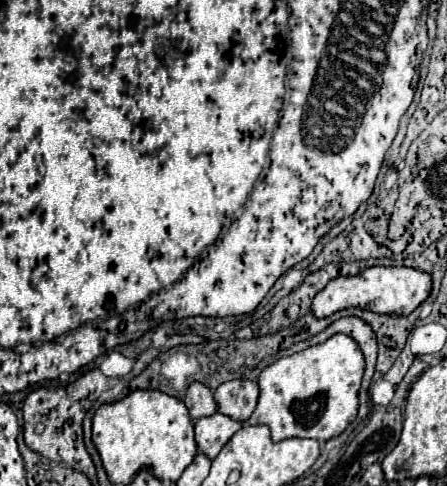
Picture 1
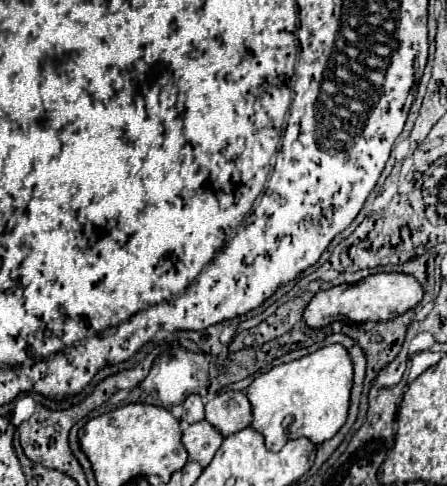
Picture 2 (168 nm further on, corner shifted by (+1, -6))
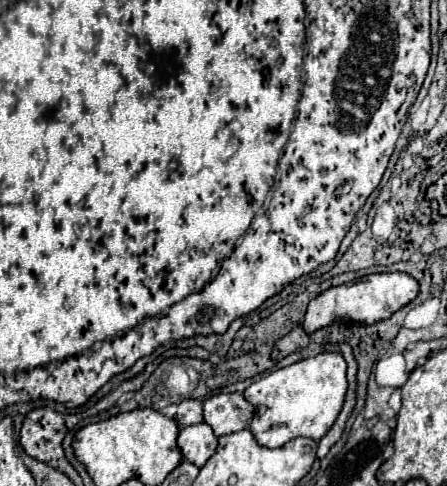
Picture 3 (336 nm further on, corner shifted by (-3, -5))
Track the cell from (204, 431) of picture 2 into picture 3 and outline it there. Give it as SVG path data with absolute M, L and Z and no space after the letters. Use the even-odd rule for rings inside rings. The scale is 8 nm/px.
M198 423L180 431L178 447L182 449L186 461L194 463L196 467L204 467L204 463L214 455L218 447L218 437L208 423Z

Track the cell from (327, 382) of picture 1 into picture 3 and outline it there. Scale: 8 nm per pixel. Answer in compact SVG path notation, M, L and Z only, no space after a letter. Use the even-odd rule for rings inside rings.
M326 351L268 373L244 391L244 397L256 409L250 431L264 447L282 447L296 437L310 437L320 441L322 435L326 435L326 431L330 431L334 425L338 411L342 411L346 389L346 361L338 351Z

